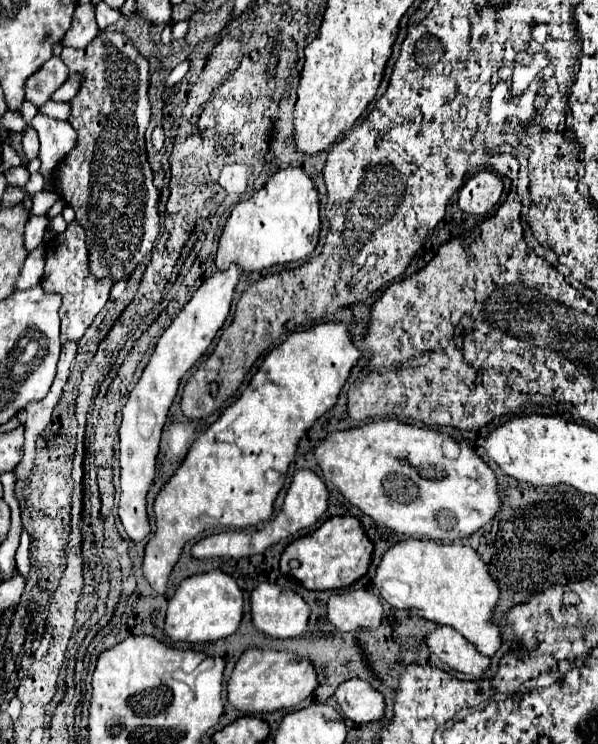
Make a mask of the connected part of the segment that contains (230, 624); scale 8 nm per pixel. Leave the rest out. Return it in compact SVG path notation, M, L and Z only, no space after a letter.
M220 570L196 574L186 578L166 608L166 632L174 642L208 642L208 640L220 640L236 632L240 620L242 620L242 594L236 584L236 580Z

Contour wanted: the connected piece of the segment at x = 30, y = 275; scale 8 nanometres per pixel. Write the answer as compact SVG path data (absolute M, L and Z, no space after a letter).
M44 242L32 250L24 262L24 268L20 272L20 278L18 278L18 286L16 290L22 290L22 288L30 288L30 286L36 286L40 280L42 280L42 274L44 274L44 264L46 264L46 256L44 256Z

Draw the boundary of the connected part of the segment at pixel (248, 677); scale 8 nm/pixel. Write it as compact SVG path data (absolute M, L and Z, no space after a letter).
M246 650L228 678L228 702L246 714L264 714L282 708L294 708L316 688L316 672L308 658L276 650Z

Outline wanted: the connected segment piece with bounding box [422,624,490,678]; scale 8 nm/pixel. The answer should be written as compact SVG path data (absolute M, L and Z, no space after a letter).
M436 624L422 640L444 664L472 678L480 678L490 664L490 658L480 654L474 646L468 646L464 636L458 630L452 630L452 626Z

